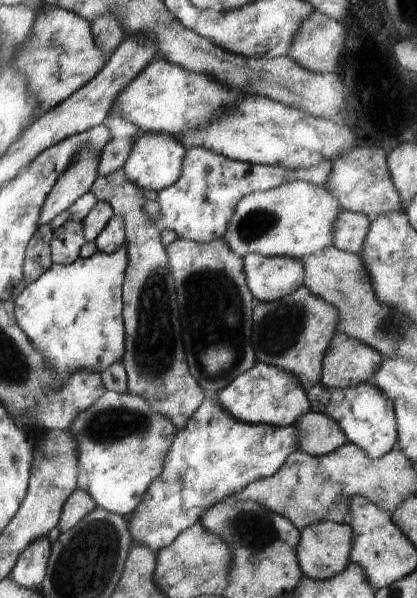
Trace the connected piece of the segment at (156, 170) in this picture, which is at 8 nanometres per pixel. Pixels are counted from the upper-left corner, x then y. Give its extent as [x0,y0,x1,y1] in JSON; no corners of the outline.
[122,132,187,192]

